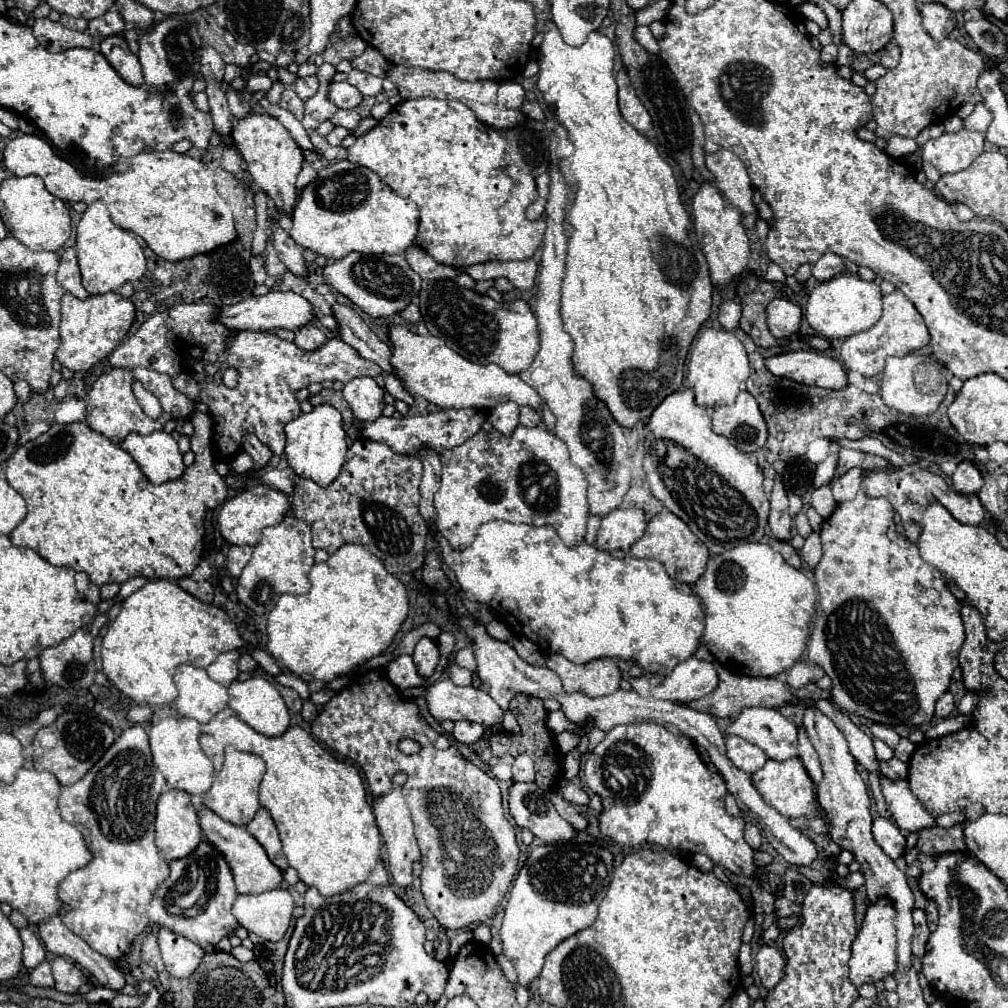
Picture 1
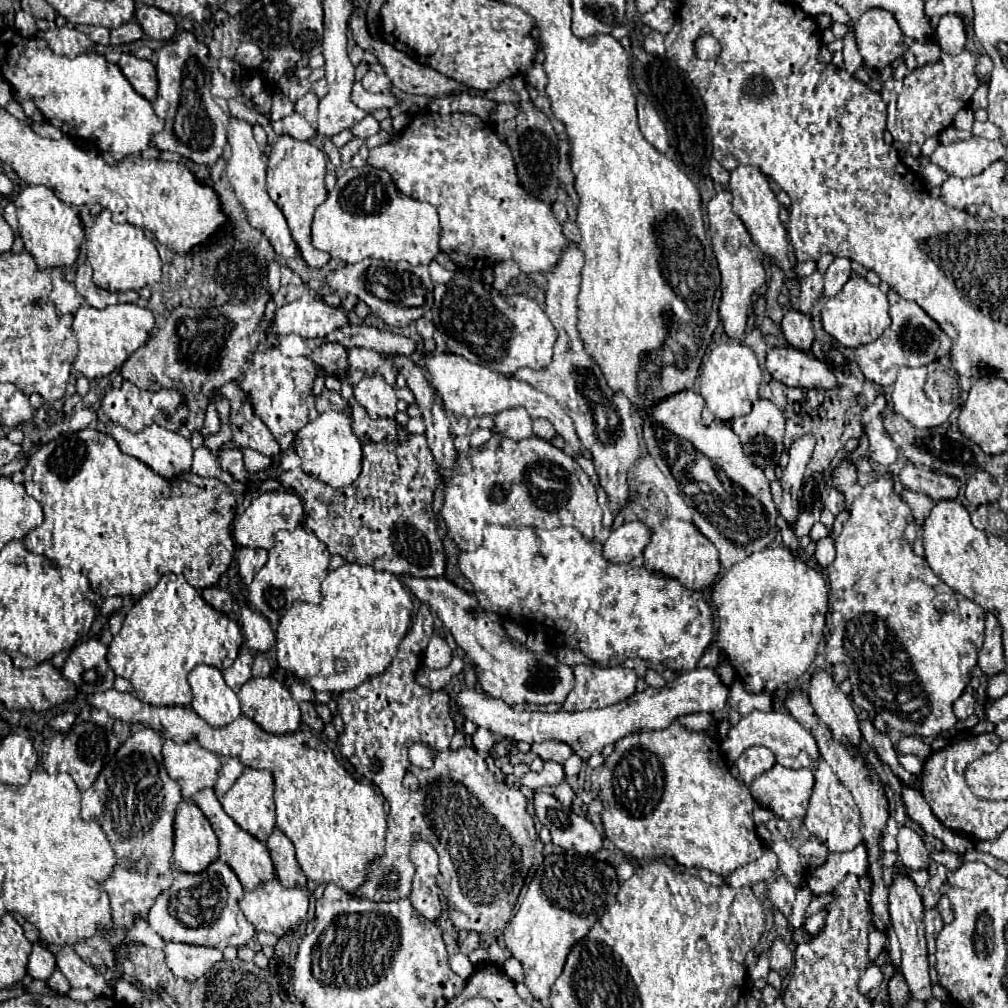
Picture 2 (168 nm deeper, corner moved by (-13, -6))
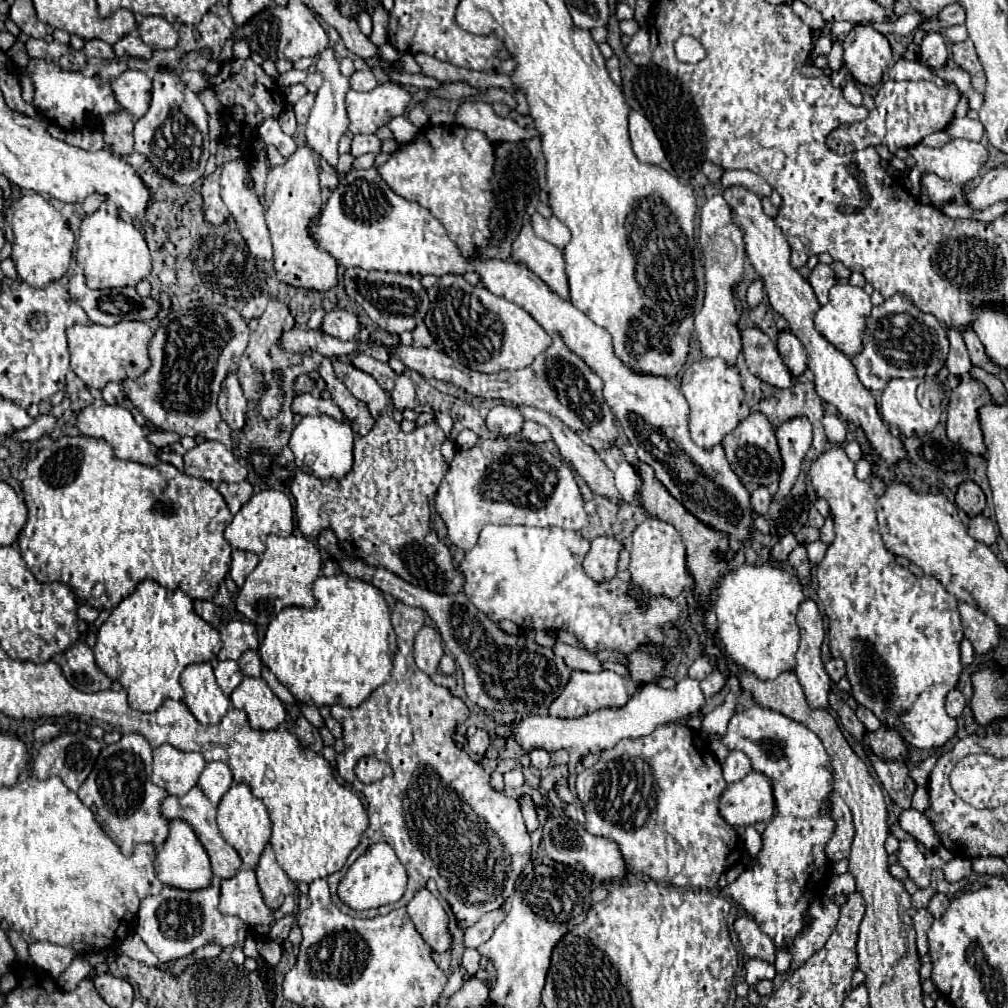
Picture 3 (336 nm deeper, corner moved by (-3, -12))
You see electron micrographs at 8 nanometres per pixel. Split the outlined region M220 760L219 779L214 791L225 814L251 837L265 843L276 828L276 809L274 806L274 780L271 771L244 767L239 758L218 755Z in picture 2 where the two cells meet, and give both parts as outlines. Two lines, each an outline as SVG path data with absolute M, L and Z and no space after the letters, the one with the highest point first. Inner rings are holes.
M218 755L218 760L220 760L219 779L215 783L214 791L216 795L221 795L233 786L244 770L244 765L235 757Z
M244 767L233 786L218 795L219 803L225 814L251 837L258 842L265 843L267 837L276 828L276 809L274 806L274 780L271 771Z

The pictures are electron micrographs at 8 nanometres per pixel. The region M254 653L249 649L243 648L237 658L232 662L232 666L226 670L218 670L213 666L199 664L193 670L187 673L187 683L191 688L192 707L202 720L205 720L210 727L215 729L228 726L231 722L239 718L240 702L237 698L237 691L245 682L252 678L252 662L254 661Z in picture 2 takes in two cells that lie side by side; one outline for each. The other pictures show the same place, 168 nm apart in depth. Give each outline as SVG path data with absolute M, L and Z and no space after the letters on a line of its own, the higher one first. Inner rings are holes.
M243 648L237 658L232 662L232 666L222 670L223 679L231 690L239 691L245 682L252 678L252 662L254 661L254 653L249 649Z
M199 664L187 673L186 679L191 688L191 709L196 712L202 720L205 720L210 727L215 729L223 728L235 721L236 718L239 718L240 702L235 691L227 686L221 670L213 666L207 666L206 664Z

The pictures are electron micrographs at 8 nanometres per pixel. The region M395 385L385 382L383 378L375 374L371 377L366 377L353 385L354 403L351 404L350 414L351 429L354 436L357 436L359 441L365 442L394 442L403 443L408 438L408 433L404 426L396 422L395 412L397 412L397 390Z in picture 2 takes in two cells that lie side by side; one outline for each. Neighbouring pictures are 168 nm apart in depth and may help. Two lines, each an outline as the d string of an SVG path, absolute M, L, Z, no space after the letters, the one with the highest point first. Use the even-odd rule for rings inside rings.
M375 374L353 385L354 403L359 404L370 418L393 418L397 412L397 390Z
M351 404L351 429L359 441L365 442L394 442L403 443L408 438L404 426L396 422L395 418L370 418L365 409L359 404Z

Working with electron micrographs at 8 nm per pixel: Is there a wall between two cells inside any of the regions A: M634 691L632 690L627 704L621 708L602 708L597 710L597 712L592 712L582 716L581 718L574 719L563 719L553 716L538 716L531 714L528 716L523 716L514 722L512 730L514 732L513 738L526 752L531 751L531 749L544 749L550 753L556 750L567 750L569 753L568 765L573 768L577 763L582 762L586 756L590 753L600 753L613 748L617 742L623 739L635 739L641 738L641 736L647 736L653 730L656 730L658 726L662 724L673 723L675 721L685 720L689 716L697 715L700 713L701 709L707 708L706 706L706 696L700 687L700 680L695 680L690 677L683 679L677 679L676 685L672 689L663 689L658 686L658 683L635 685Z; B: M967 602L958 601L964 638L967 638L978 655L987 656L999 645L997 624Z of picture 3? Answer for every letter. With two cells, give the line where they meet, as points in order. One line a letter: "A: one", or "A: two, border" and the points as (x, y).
A: one
B: one

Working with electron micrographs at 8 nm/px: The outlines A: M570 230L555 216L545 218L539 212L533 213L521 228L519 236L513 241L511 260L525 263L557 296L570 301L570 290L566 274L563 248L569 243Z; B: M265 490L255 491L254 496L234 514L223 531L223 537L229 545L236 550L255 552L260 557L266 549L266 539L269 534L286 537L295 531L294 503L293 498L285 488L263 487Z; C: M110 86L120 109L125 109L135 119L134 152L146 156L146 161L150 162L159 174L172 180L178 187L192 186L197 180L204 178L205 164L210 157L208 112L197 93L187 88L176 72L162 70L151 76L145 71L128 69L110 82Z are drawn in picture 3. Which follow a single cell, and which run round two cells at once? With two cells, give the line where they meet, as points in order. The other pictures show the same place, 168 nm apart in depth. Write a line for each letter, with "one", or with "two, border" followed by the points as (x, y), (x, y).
A: two, border (530, 219), (530, 226), (536, 235), (561, 249)
B: one
C: two, border (152, 76), (151, 99), (148, 108), (142, 116), (135, 120)

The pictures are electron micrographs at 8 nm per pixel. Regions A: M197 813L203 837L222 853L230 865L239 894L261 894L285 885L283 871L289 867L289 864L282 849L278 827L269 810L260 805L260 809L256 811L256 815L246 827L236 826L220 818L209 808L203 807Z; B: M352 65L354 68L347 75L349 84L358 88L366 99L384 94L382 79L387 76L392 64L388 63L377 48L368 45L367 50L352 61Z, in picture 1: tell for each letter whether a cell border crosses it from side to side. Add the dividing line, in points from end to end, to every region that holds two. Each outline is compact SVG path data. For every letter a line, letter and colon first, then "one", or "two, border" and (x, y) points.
A: two, border (245, 827), (261, 845), (269, 858), (282, 871)
B: two, border (354, 68), (356, 67), (362, 71), (382, 77)

